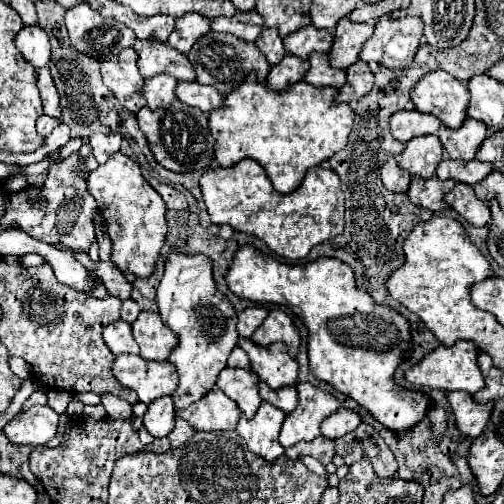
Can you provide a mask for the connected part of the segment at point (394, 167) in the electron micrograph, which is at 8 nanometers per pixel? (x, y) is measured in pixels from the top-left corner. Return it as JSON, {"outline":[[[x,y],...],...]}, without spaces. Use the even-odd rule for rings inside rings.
{"outline":[[[393,157],[381,169],[381,181],[393,193],[407,193],[409,179],[411,179],[411,175],[407,171],[403,171]]]}

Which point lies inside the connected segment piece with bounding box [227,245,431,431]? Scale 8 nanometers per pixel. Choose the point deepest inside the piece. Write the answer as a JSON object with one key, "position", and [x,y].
{"position":[355,345]}

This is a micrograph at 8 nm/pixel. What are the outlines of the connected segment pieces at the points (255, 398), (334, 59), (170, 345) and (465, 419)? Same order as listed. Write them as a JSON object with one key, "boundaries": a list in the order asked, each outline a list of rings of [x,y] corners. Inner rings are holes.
{"boundaries":[[[[225,367],[217,379],[217,387],[239,405],[239,409],[247,415],[247,419],[251,419],[251,415],[257,413],[263,401],[259,397],[257,383],[259,383],[259,377],[251,369]]],[[[349,17],[341,19],[335,27],[335,43],[331,49],[331,65],[347,69],[359,59],[361,47],[367,37],[373,35],[373,27],[367,23],[353,23]]],[[[141,311],[131,329],[137,345],[141,347],[139,355],[145,359],[165,361],[179,343],[177,335],[161,321],[161,315],[153,311]]],[[[453,391],[453,393],[447,393],[447,399],[451,403],[451,409],[453,409],[453,415],[455,415],[455,421],[457,421],[457,429],[469,437],[477,437],[489,417],[491,417],[491,411],[493,411],[493,403],[477,403],[473,399],[471,393],[467,391]]]]}

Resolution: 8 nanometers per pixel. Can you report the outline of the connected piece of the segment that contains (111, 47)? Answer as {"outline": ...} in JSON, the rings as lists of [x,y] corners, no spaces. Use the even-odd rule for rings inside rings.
{"outline":[[[85,1],[67,9],[65,23],[71,45],[99,61],[111,59],[111,55],[117,55],[123,47],[133,47],[135,43],[135,33],[129,27],[115,19],[101,17]]]}

